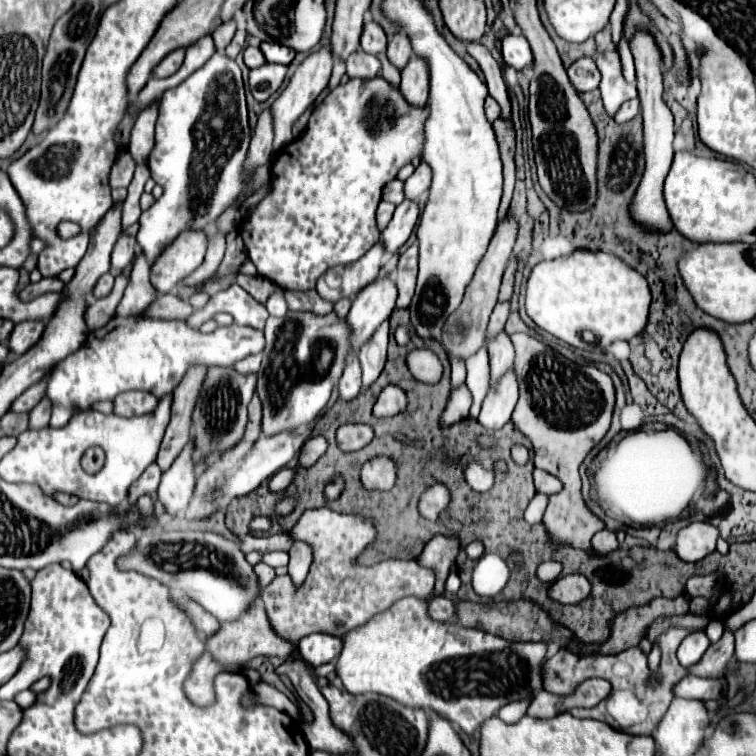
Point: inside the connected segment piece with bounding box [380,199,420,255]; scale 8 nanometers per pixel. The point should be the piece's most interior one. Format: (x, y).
(396, 234)

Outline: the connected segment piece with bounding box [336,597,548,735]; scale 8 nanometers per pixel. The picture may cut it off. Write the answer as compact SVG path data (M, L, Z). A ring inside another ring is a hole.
M404 597L388 611L344 635L344 649L338 657L336 673L348 693L382 693L394 701L402 701L404 707L436 711L452 721L456 729L460 727L466 735L474 735L474 731L478 731L488 717L496 715L500 707L510 701L530 699L544 689L544 663L548 661L546 643L514 643L480 629L434 621L428 613L428 601L430 599Z

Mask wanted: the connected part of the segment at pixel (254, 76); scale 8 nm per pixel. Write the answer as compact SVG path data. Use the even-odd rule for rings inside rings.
M264 63L262 67L252 69L250 71L250 91L254 99L266 101L268 97L272 97L280 89L286 77L286 71L288 71L286 65L274 65L274 63Z

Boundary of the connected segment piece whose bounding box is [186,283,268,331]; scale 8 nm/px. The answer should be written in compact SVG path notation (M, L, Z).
M234 283L230 289L212 295L208 305L200 311L194 311L194 315L186 323L192 329L200 329L200 325L208 321L212 315L216 315L218 311L228 311L238 325L248 325L260 331L264 331L268 319L266 307L256 299L252 299L238 283Z

